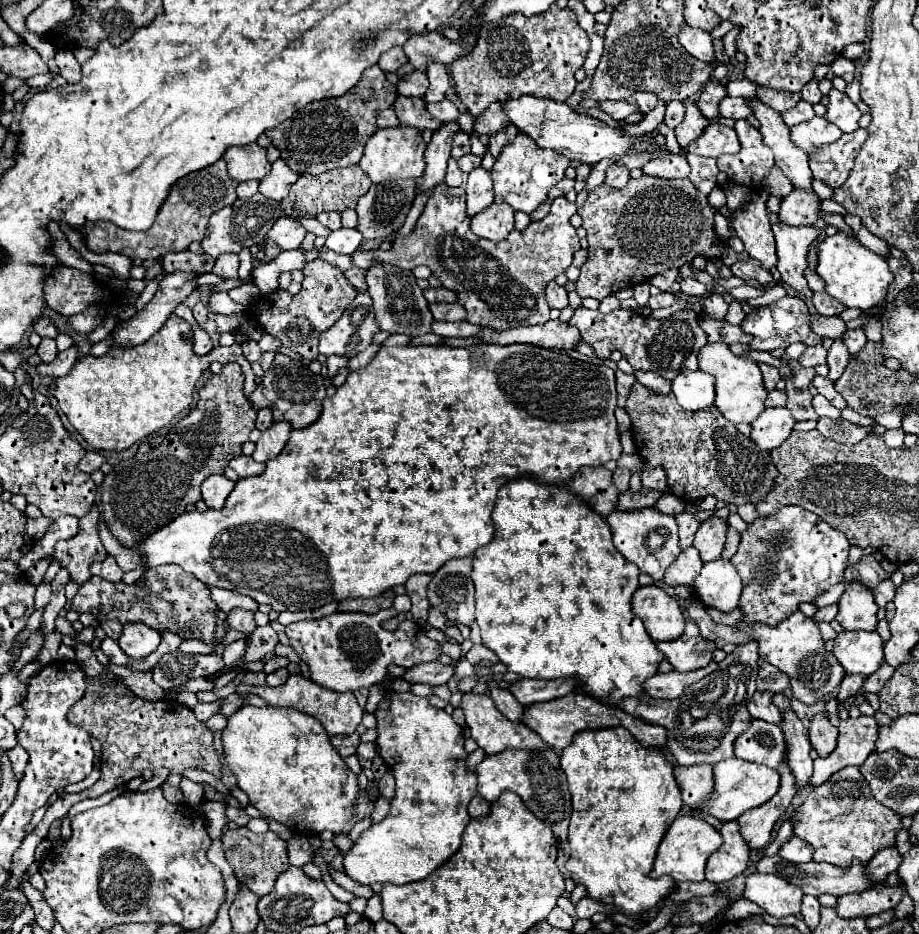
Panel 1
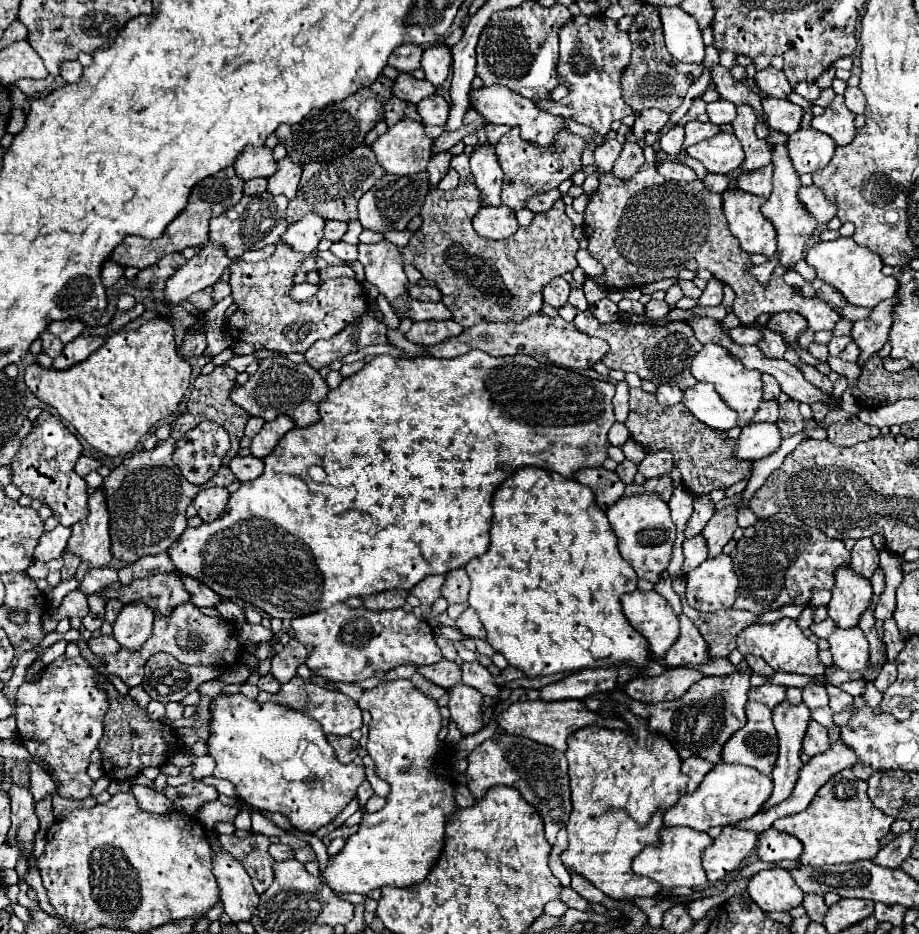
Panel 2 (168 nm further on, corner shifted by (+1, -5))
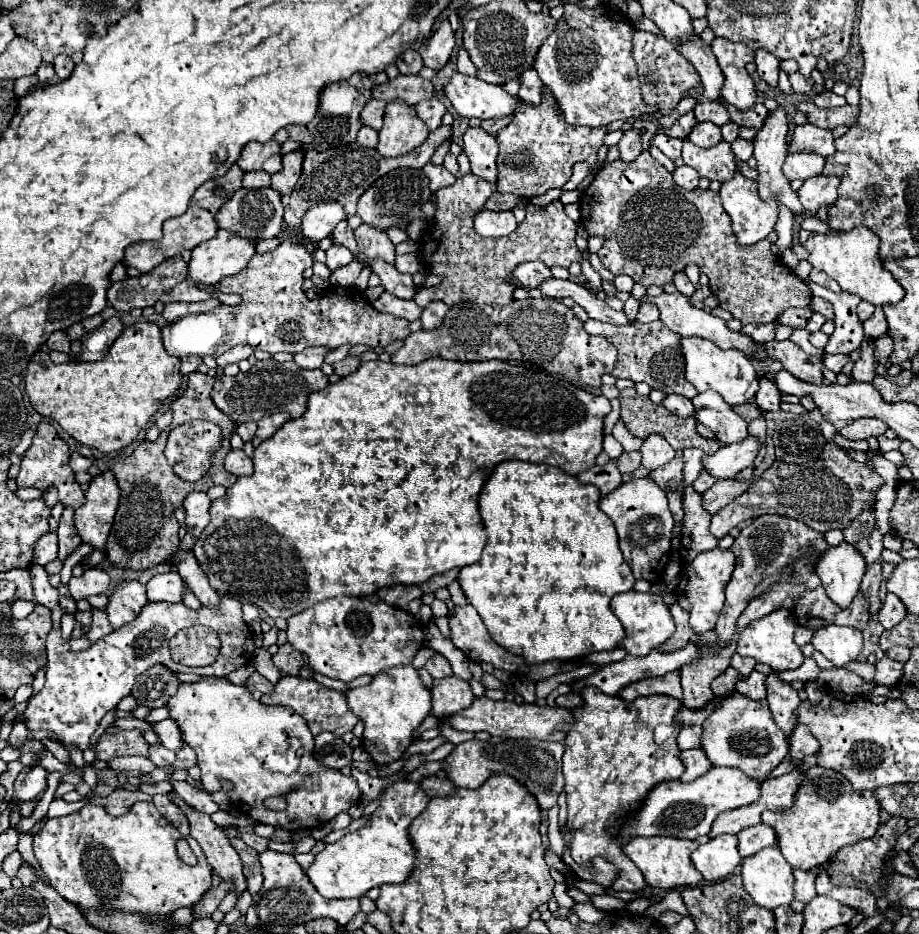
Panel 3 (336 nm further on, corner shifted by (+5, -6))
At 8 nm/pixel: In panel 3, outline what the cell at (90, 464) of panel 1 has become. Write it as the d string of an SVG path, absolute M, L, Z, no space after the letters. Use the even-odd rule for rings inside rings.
M72 454L70 456L70 468L74 470L74 472L84 472L84 470L88 470L92 466L92 462L88 460L88 458L84 458L84 456L80 456L80 454Z

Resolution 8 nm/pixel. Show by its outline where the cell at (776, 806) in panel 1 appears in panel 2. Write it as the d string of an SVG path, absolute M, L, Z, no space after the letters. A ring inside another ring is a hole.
M788 701L780 703L776 709L774 709L774 727L778 731L778 741L780 741L780 753L778 753L778 761L776 761L776 767L772 771L772 781L774 781L774 791L770 795L770 799L762 805L762 811L764 809L770 809L782 801L786 801L790 797L790 793L794 791L794 783L798 781L798 771L802 769L802 739L804 739L804 733L806 733L806 727L808 727L808 721L810 721L810 711L804 703L792 707Z

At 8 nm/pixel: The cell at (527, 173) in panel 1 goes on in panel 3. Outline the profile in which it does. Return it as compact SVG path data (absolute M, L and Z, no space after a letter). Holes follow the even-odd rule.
M542 94L542 102L532 106L522 102L518 112L514 112L512 122L496 134L500 154L498 154L498 192L516 194L522 198L532 198L544 194L550 188L562 188L576 162L584 162L590 154L596 154L604 144L604 136L608 130L590 128L590 126L574 126L566 124L558 102L550 94Z

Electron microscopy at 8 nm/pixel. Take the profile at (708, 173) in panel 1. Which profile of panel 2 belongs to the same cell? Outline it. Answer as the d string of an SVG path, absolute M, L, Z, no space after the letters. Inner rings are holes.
M706 173L706 177L702 179L704 185L710 187L710 191L716 191L716 193L722 193L728 185L730 185L730 179L726 175L720 175L720 173Z

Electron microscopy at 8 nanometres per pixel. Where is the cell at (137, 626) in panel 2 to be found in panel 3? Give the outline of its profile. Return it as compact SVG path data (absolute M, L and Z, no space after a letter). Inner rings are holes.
M138 580L122 582L108 598L106 612L108 612L110 624L114 628L128 624L130 620L134 620L138 616L138 612L144 608L146 602L148 600L146 600L144 584L140 584Z

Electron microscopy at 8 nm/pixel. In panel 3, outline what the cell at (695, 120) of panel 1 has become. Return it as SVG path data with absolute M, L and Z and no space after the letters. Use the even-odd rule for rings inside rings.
M700 122L694 126L694 130L690 132L688 140L696 146L702 146L702 148L708 148L708 146L714 146L722 140L722 134L720 134L720 128L712 122Z

